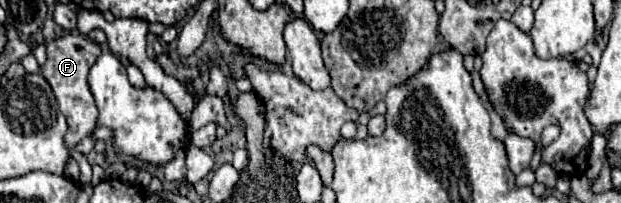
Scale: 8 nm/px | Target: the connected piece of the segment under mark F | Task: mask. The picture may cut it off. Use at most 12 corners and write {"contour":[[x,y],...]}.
{"contour":[[68,32],[46,42],[40,72],[68,120],[72,148],[96,128],[88,72],[100,44]]}

